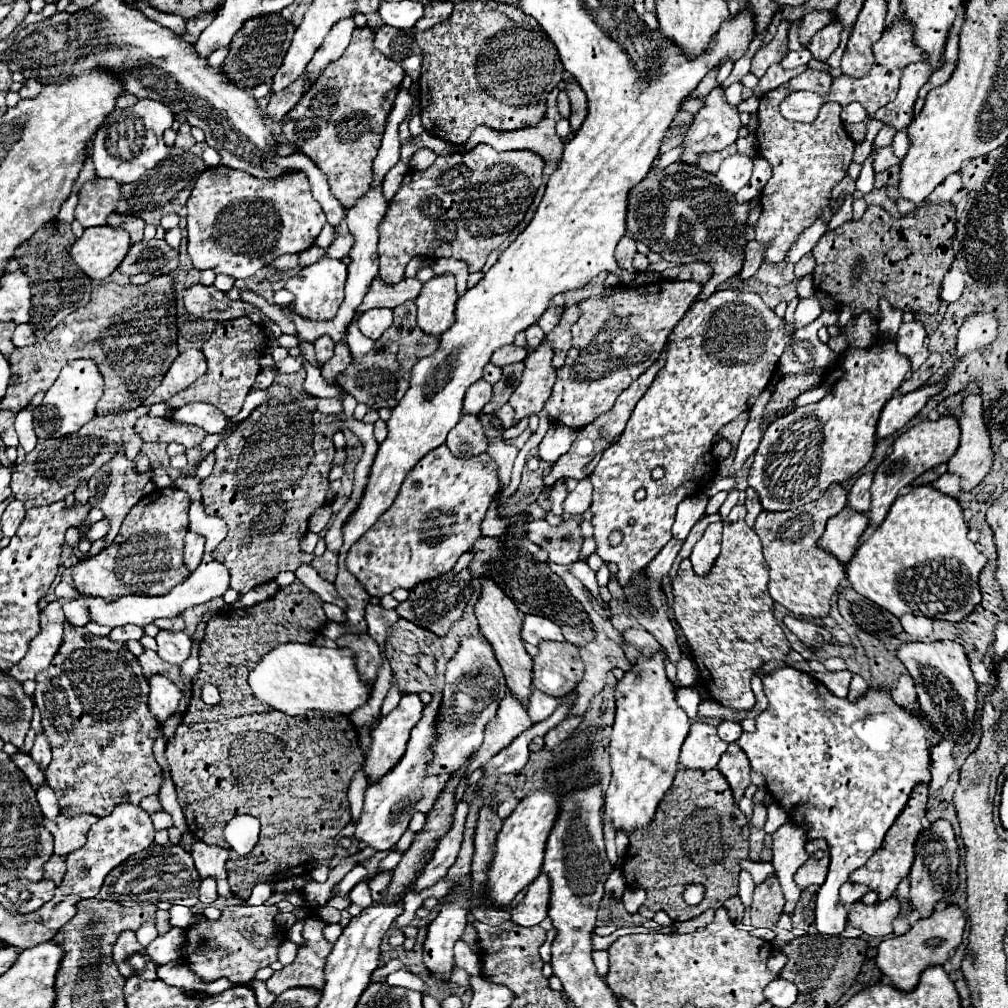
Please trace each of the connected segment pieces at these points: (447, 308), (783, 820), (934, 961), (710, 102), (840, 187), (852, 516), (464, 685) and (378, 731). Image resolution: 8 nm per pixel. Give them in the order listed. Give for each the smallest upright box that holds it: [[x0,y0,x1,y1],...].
[[415,274,457,336],[763,804,789,834],[875,906,967,992],[679,88,741,166],[833,176,855,198],[819,508,869,564],[427,632,507,774],[363,694,423,784]]

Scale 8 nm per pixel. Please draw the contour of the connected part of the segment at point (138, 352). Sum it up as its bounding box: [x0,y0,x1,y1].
[1,276,179,416]

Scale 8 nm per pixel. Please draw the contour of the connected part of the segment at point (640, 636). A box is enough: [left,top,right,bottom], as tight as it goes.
[623,628,663,662]

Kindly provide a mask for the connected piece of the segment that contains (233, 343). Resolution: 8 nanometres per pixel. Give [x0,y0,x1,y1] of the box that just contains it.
[167,318,267,418]

